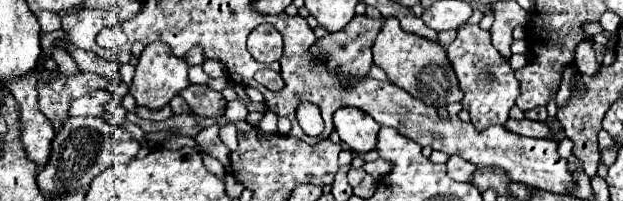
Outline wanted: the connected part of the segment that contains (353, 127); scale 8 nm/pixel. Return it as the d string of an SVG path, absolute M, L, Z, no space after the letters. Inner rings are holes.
M343 107L335 111L333 115L335 121L335 131L339 133L341 141L357 155L365 155L375 149L377 145L377 135L381 125L371 119L371 115L353 109L353 107Z

